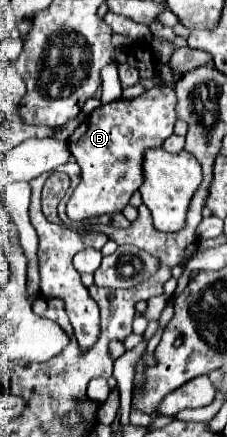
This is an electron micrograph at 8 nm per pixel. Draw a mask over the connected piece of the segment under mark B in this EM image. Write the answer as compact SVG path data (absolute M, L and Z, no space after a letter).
M157 85L151 91L145 91L143 95L135 97L135 99L119 99L109 105L101 105L85 119L85 123L81 123L75 129L75 133L69 137L69 149L71 149L71 155L75 157L77 165L81 167L81 181L67 203L67 215L73 221L83 221L87 217L95 217L95 215L99 217L105 213L123 211L123 207L129 203L131 193L137 191L139 183L143 181L141 179L143 151L147 151L147 147L161 147L163 141L173 133L175 105L177 105L175 89Z

